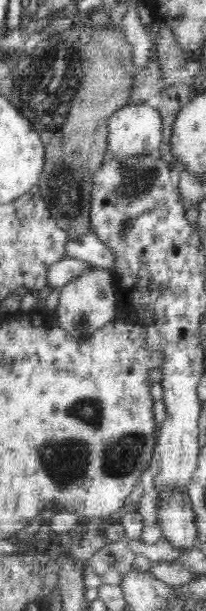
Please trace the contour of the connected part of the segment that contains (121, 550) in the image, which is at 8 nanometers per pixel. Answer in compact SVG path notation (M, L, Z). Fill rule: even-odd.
M123 539L107 543L88 562L80 563L86 587L120 585L124 577L133 569L137 557Z

